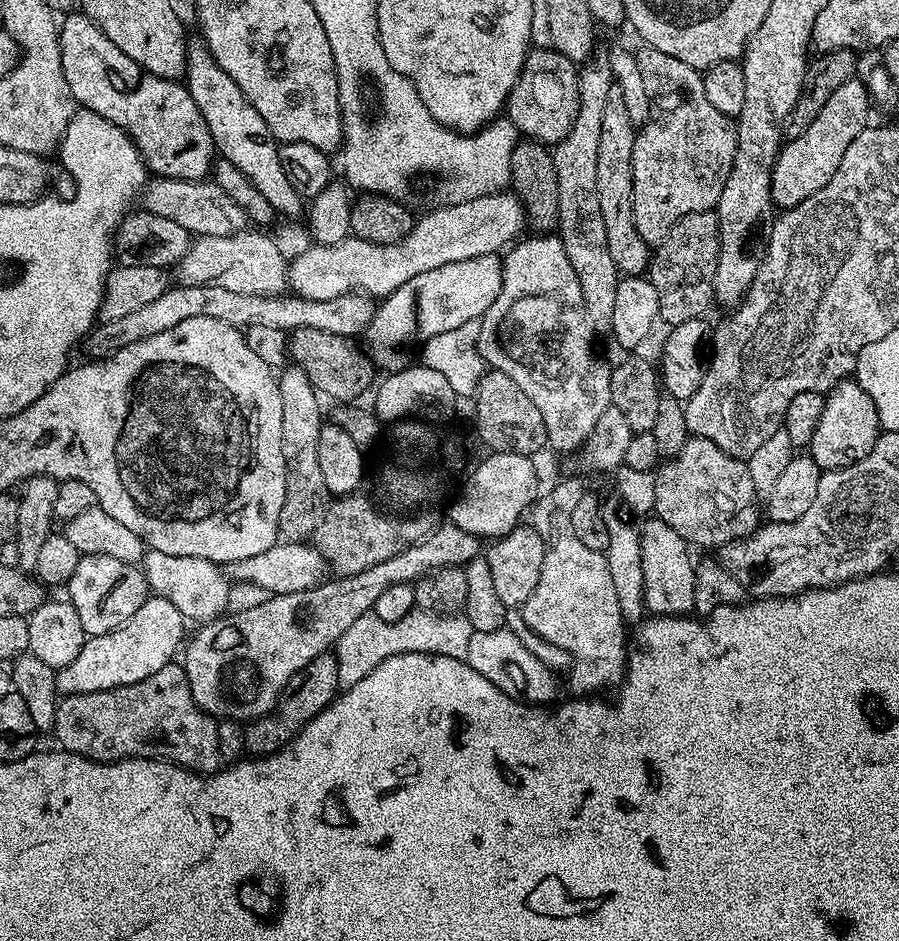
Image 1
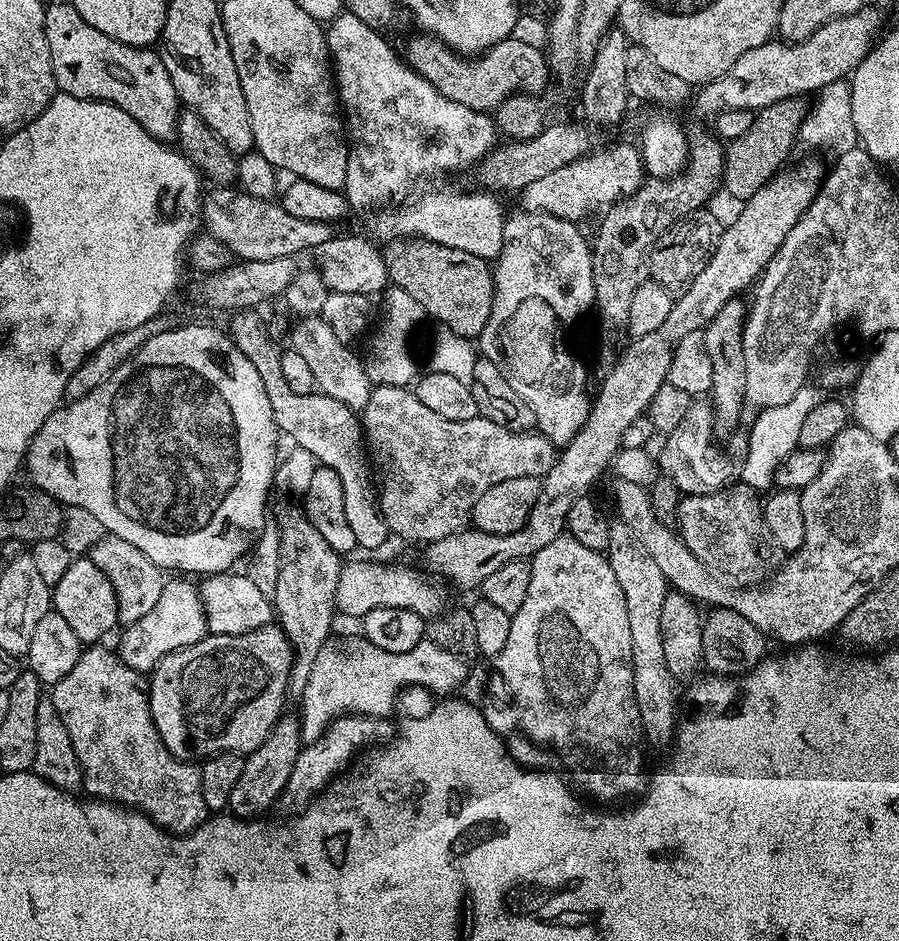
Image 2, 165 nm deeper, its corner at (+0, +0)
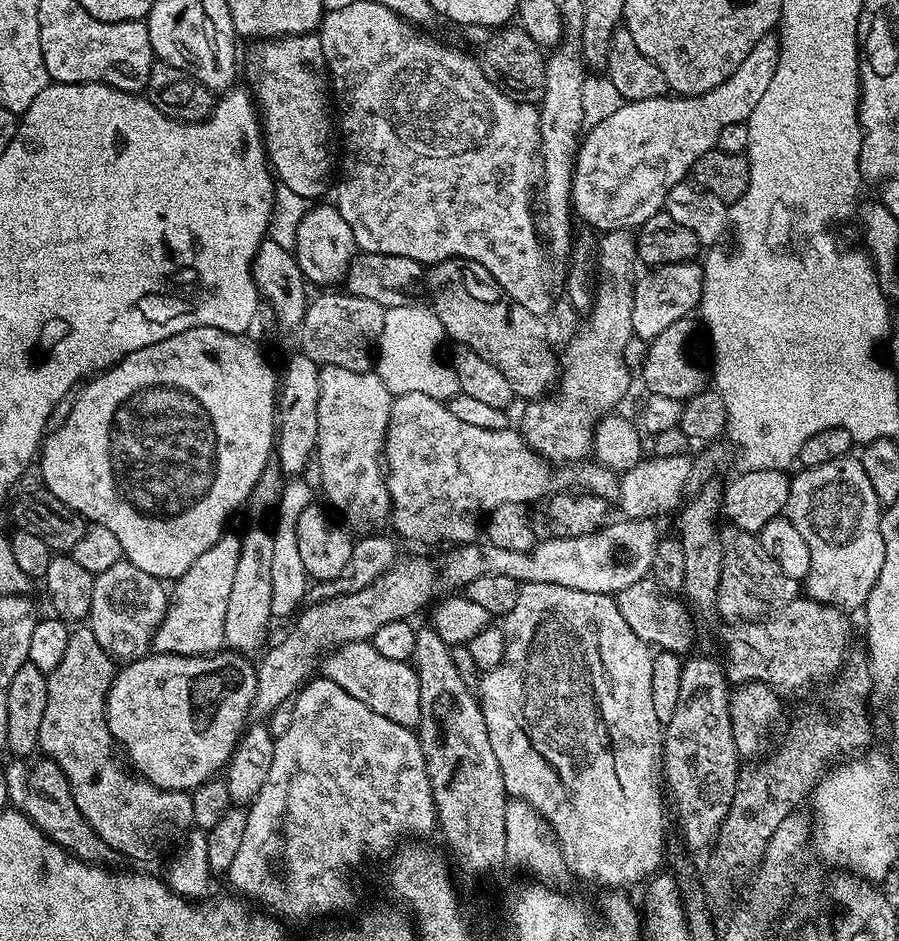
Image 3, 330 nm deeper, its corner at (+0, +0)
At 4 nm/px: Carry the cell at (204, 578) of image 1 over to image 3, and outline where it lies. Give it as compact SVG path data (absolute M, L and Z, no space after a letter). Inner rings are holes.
M359 640L343 644L335 652L327 653L322 660L322 672L330 682L342 686L346 694L370 706L374 714L382 714L390 718L390 722L398 722L398 726L415 729L419 725L418 674L409 661L385 658L384 655L378 654L378 650L371 642Z

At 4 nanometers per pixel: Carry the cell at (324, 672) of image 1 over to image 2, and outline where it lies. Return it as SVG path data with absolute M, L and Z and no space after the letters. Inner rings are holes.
M281 715L262 746L244 756L242 775L238 777L234 790L230 790L227 811L237 818L263 817L264 811L283 797L286 782L290 782L290 770L294 770L301 747L301 721L296 716Z

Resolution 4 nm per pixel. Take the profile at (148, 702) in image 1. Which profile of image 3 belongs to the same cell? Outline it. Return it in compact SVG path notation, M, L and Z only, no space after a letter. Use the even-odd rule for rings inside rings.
M73 627L68 633L62 662L58 662L58 666L47 673L46 710L42 713L42 730L38 730L38 748L47 759L56 763L62 774L66 774L82 818L90 822L90 826L98 834L98 838L106 842L106 846L113 848L121 857L152 860L159 852L167 853L193 827L194 806L188 792L175 792L154 786L126 763L104 717L108 691L117 671L112 657L106 650L102 650L102 646L98 646L98 638L94 638L91 628Z

